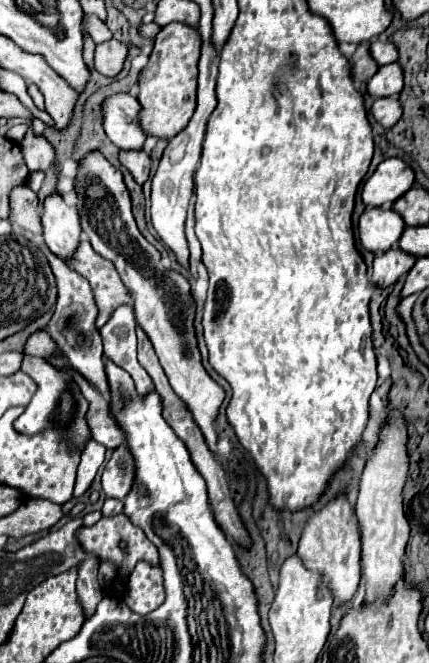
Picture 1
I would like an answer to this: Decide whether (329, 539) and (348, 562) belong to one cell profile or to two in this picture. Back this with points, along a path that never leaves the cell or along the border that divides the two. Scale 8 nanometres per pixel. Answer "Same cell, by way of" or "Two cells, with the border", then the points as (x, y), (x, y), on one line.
Same cell, by way of (346, 545), (354, 549)

